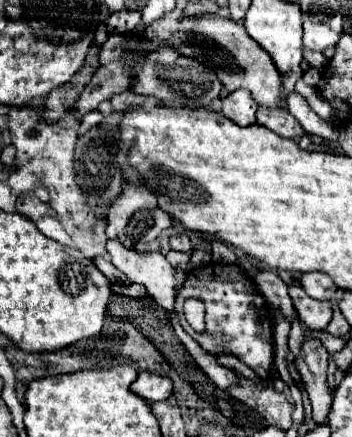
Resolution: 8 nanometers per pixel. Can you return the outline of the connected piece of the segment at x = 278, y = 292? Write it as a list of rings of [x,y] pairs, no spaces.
[[[261,271],[255,277],[255,285],[259,289],[259,293],[277,309],[281,311],[289,321],[295,317],[295,307],[291,303],[291,297],[287,293],[287,285],[283,283],[283,279],[275,273],[275,271]]]

